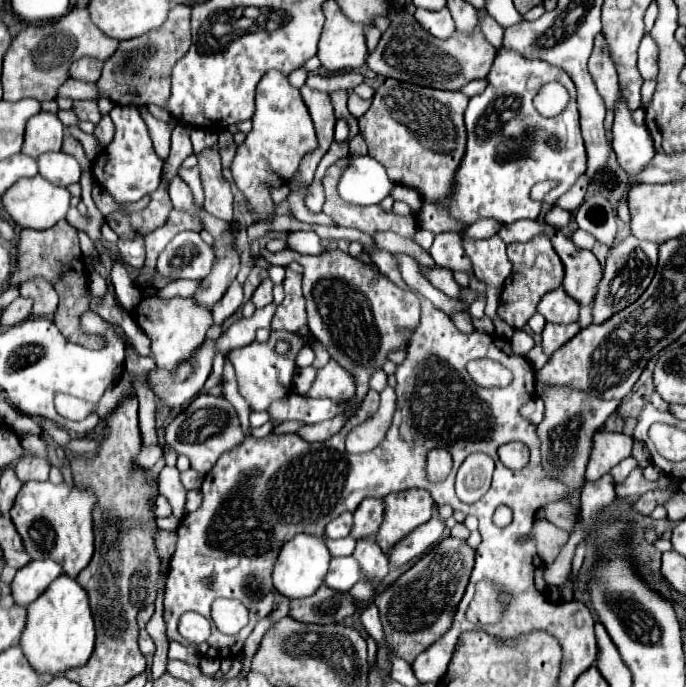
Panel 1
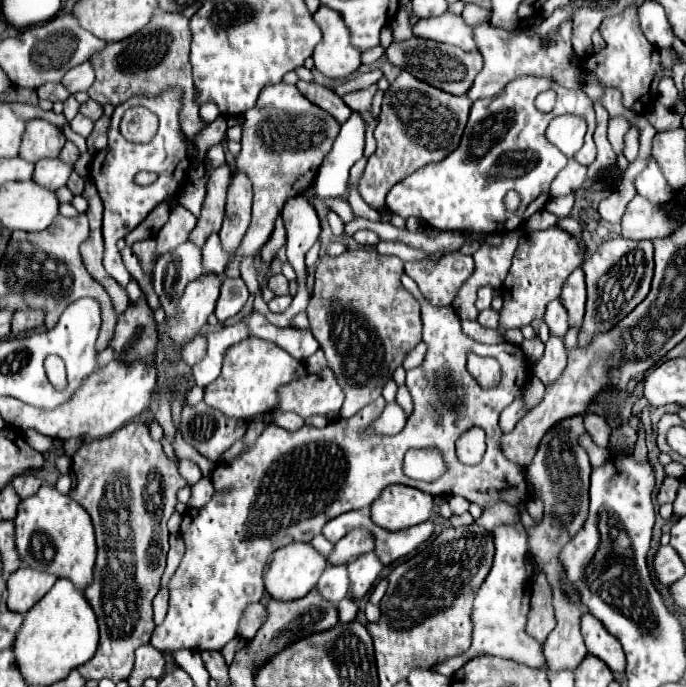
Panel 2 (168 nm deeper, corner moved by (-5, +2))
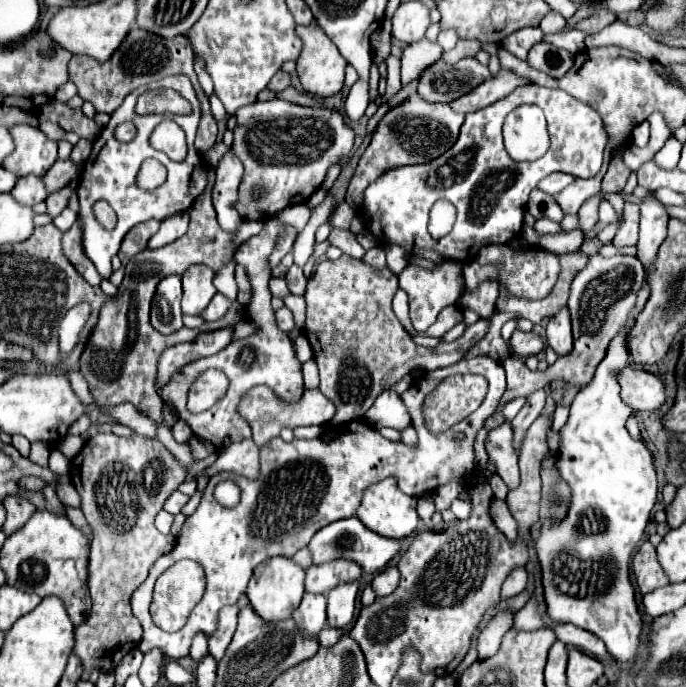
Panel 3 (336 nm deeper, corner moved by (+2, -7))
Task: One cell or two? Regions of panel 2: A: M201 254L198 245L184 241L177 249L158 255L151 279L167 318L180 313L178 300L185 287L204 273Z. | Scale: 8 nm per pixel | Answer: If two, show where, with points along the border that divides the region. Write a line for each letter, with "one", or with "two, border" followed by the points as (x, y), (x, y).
A: one

